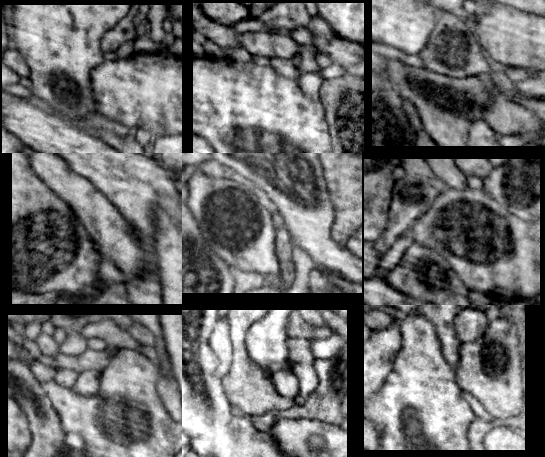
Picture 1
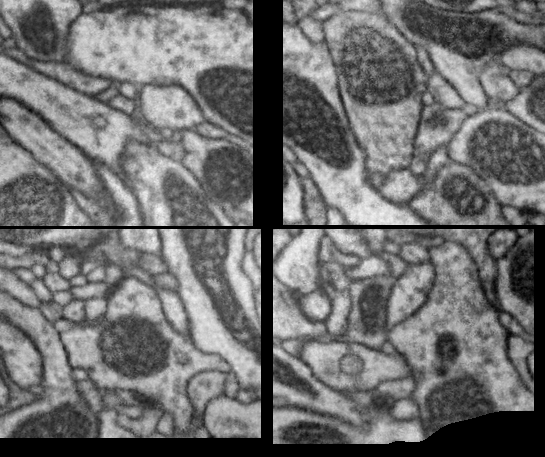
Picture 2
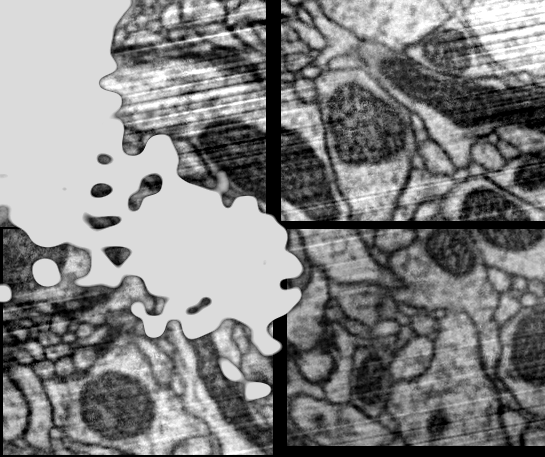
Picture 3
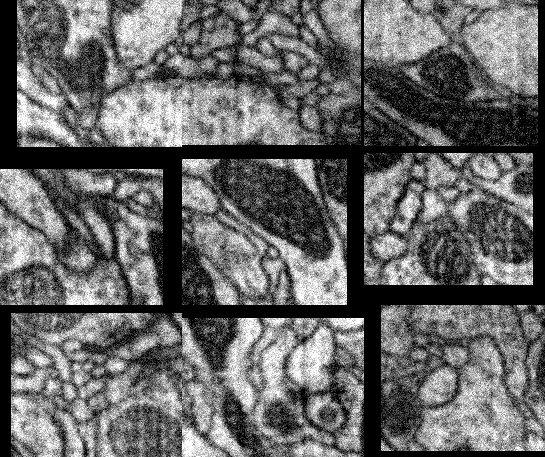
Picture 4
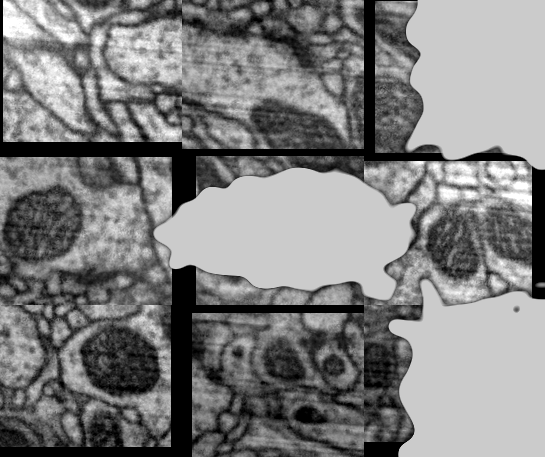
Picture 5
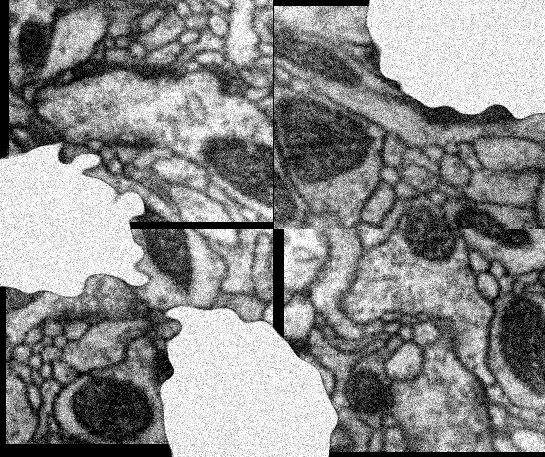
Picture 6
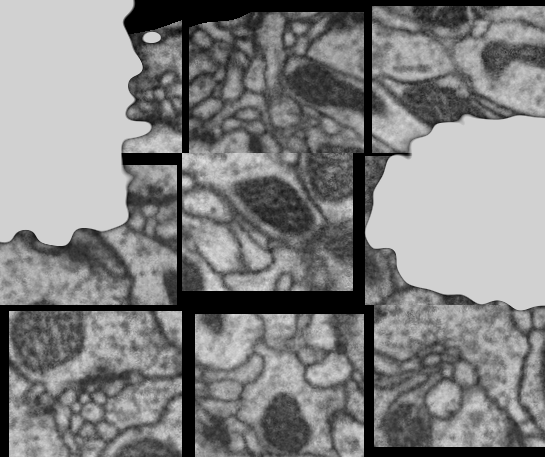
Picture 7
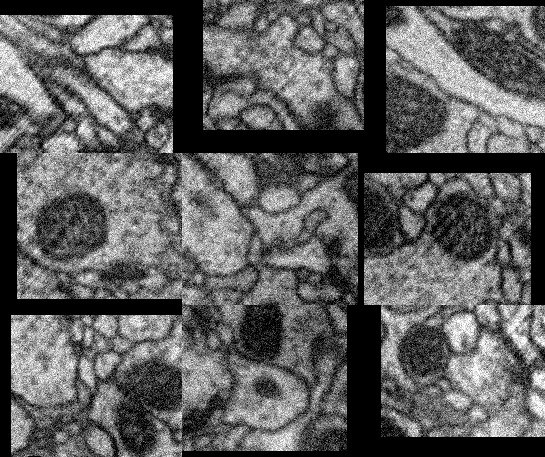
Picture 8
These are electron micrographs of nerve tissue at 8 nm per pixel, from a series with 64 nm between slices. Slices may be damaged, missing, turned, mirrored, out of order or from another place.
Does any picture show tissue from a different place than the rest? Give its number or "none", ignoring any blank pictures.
none

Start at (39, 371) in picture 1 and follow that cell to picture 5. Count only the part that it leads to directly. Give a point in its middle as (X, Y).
(60, 332)

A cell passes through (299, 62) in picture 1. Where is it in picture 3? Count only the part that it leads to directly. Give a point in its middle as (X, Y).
(294, 64)

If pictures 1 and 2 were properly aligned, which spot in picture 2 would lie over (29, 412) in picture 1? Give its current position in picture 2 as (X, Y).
(39, 347)

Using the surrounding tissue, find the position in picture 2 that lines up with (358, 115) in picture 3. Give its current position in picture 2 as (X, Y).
(367, 58)

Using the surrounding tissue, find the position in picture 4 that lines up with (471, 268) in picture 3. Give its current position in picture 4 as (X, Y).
(465, 280)

